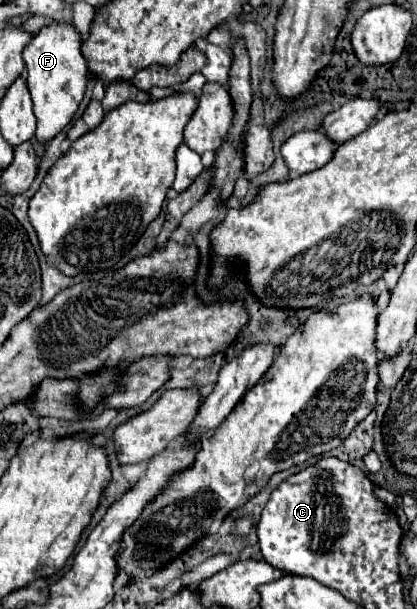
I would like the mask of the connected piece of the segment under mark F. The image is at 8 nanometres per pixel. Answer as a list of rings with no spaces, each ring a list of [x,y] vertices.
[[[55,21],[39,29],[23,51],[27,67],[27,87],[33,99],[33,113],[37,117],[37,141],[53,139],[75,115],[87,85],[87,63],[81,55],[81,35],[67,21]]]

